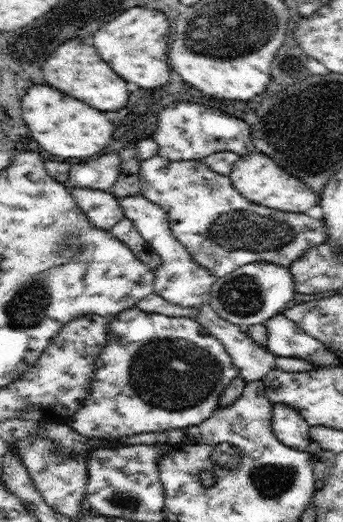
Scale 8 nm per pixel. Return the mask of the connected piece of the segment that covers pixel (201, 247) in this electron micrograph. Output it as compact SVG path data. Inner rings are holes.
M156 154L140 163L138 176L140 194L167 213L175 240L181 243L201 266L217 278L255 261L288 267L304 252L327 242L326 224L323 219L315 219L305 213L269 209L253 203L235 190L229 176L211 170L203 160L169 161Z

